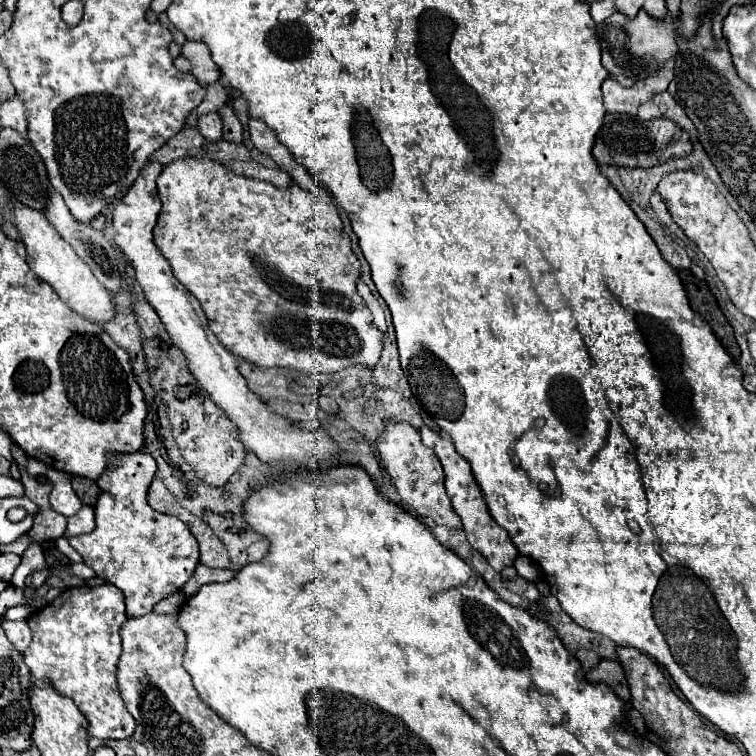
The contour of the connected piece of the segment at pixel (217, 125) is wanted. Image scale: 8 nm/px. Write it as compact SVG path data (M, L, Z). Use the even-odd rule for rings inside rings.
M217 112L199 116L199 120L197 120L197 128L199 128L199 132L201 132L207 140L211 140L211 142L217 142L217 140L223 138L223 134L221 134L223 124L221 124L221 118L219 118Z

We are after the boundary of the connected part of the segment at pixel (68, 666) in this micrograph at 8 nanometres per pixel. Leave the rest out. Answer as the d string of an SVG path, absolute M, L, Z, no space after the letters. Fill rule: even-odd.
M113 584L103 586L77 586L77 588L65 588L55 604L47 604L45 608L33 612L29 616L29 628L33 630L33 642L25 650L25 664L31 670L31 676L35 680L47 682L51 680L53 686L59 690L59 694L69 696L77 708L87 716L89 720L89 736L95 738L129 738L135 732L135 718L127 712L119 688L117 688L117 660L121 654L121 636L119 628L127 620L125 614L125 598L123 592Z

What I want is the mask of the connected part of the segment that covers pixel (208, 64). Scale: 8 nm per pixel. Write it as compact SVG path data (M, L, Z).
M187 40L181 46L181 56L191 58L191 74L197 78L197 82L203 87L213 84L219 78L217 66L211 62L209 48L203 42L191 42Z

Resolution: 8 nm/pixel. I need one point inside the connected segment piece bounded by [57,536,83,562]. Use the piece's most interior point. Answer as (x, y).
(63, 546)

